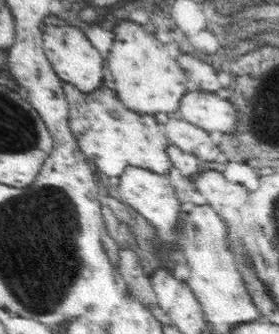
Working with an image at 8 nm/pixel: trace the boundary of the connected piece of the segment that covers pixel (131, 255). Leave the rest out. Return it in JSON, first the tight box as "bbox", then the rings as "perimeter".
{"bbox":[118,246,158,307],"perimeter":[[[135,246],[119,250],[118,271],[126,282],[127,289],[135,298],[140,298],[147,307],[158,306],[157,296],[153,291],[150,277],[146,275]]]}

